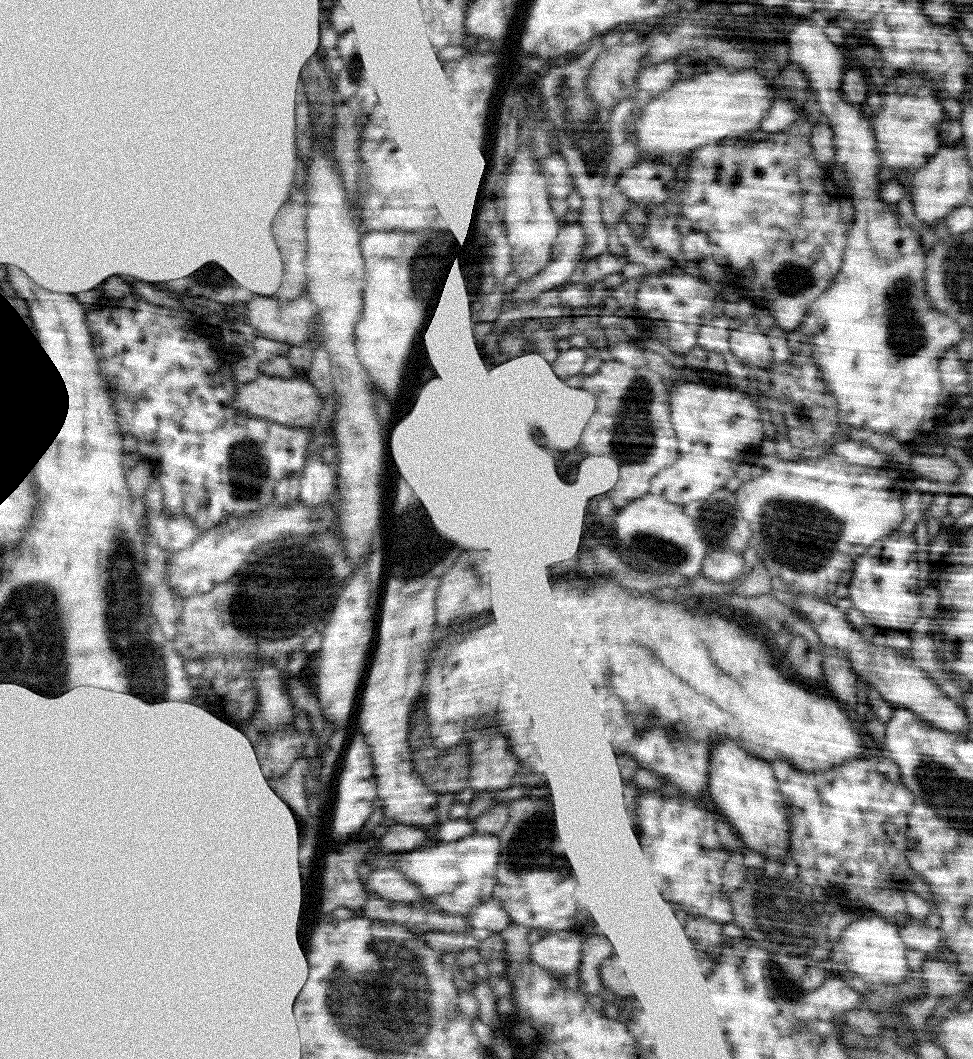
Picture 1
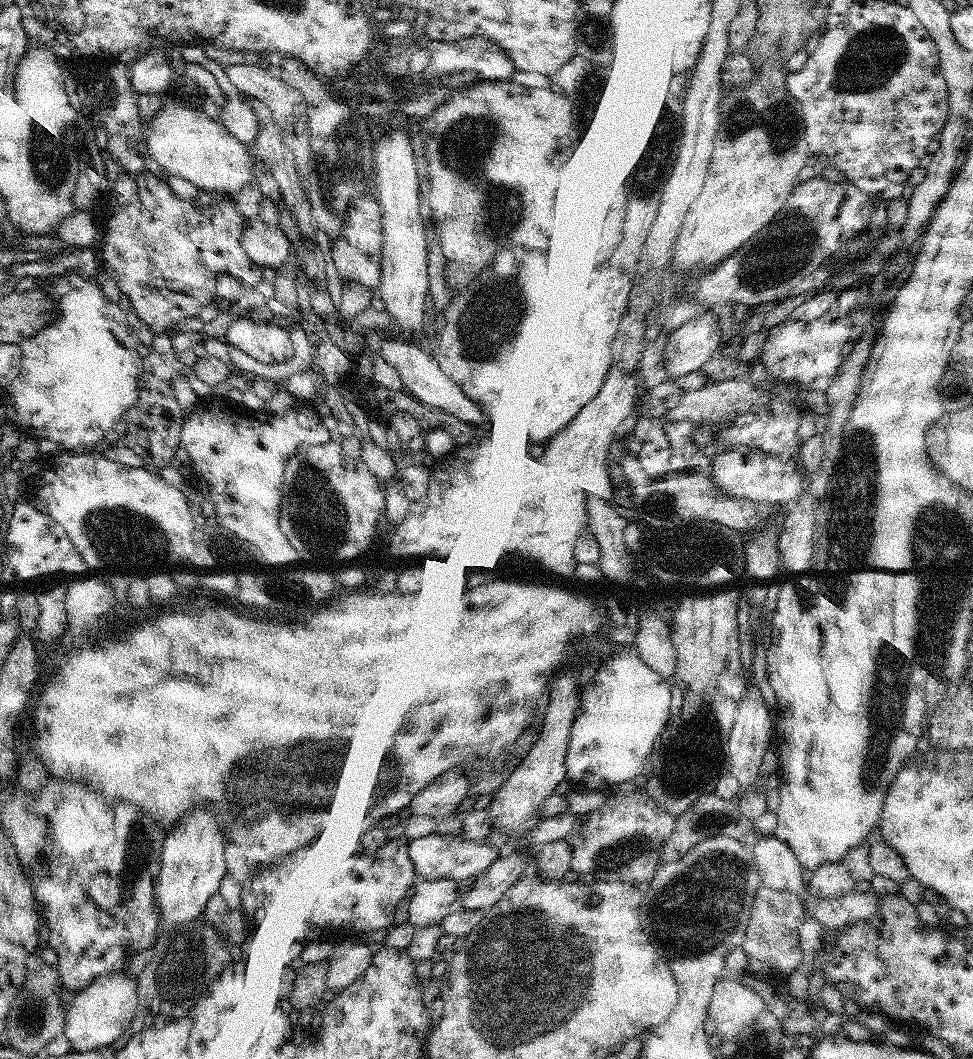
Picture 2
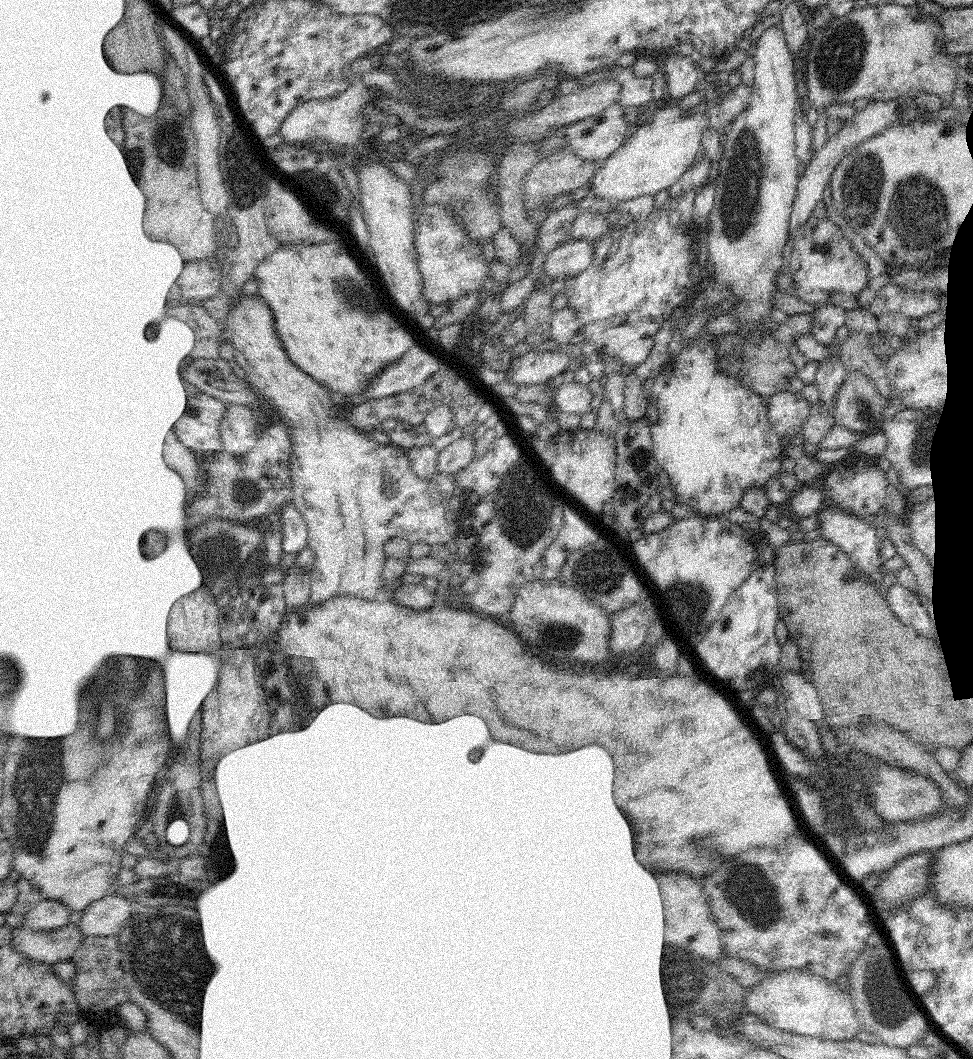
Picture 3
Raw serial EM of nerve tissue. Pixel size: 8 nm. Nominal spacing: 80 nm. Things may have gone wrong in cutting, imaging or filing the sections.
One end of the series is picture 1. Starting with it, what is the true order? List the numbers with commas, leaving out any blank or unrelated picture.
1, 2, 3

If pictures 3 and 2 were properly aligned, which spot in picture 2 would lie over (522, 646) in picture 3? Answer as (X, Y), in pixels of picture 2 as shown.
(315, 604)

